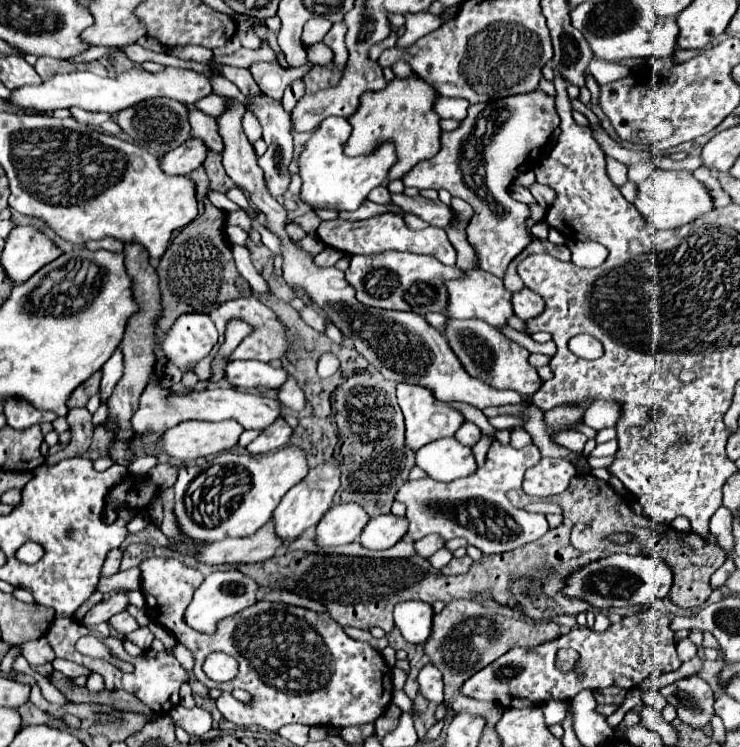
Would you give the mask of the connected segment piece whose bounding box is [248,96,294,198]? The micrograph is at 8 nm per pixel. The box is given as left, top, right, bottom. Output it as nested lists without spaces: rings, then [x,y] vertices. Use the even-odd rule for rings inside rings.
[[[260,96],[260,98],[250,98],[250,104],[248,104],[248,110],[252,110],[256,114],[256,118],[260,120],[262,124],[262,140],[268,144],[268,150],[264,152],[264,156],[258,158],[258,164],[260,168],[264,170],[264,178],[268,182],[268,190],[272,192],[274,198],[278,196],[284,196],[286,190],[288,190],[288,184],[290,184],[290,172],[288,172],[288,166],[292,162],[292,156],[294,156],[294,144],[292,144],[292,122],[290,122],[290,116],[284,112],[282,104],[272,100],[270,96]]]

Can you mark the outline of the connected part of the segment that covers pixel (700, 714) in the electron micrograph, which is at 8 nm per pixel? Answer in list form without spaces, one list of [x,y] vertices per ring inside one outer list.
[[[698,676],[678,680],[662,688],[660,694],[668,704],[676,706],[678,718],[692,728],[702,730],[714,718],[714,692]]]

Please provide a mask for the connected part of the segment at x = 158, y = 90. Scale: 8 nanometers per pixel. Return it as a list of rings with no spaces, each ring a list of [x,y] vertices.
[[[130,68],[118,76],[102,78],[92,72],[70,72],[70,74],[54,74],[50,80],[38,84],[38,86],[24,86],[20,90],[12,92],[10,102],[20,108],[32,108],[32,110],[56,110],[56,108],[84,108],[90,112],[108,112],[114,114],[118,110],[130,108],[136,102],[166,96],[174,98],[182,104],[196,104],[204,96],[212,94],[212,82],[208,74],[200,74],[194,70],[182,70],[182,68],[164,68],[156,74],[146,72],[142,68]]]

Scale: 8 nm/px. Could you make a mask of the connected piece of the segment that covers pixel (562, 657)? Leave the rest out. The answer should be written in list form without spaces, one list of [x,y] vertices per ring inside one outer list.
[[[571,648],[561,649],[557,653],[557,666],[563,672],[574,670],[578,660],[578,653]]]

